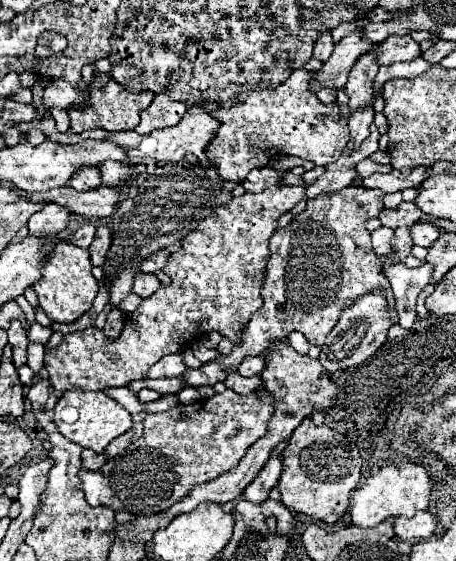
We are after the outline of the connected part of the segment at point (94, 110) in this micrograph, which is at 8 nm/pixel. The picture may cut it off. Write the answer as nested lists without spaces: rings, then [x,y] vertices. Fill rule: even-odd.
[[[95,74],[95,82],[91,84],[89,90],[89,102],[83,106],[71,106],[69,118],[71,118],[71,128],[75,132],[85,132],[93,128],[103,128],[103,130],[133,130],[139,124],[139,112],[149,108],[153,102],[153,92],[143,90],[143,92],[129,92],[121,84],[117,84],[111,74]]]

